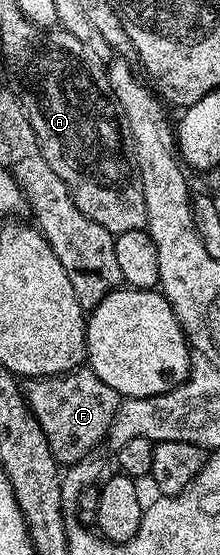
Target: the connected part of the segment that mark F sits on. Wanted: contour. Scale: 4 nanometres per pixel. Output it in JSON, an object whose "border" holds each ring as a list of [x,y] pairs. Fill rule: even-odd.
{"border":[[[87,365],[64,375],[46,375],[40,379],[27,379],[25,394],[32,413],[37,417],[37,425],[41,425],[45,433],[45,441],[49,441],[51,456],[60,465],[70,465],[78,459],[88,458],[92,454],[91,447],[97,446],[99,439],[100,443],[106,440],[107,433],[111,430],[111,422],[121,402],[121,396],[109,385],[105,385],[105,381],[101,381],[101,377],[97,377],[97,373],[93,373]]]}

